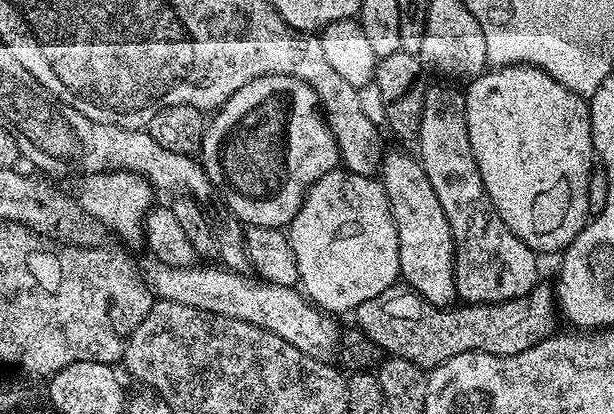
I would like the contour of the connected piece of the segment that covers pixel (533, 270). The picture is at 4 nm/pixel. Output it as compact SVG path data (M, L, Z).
M434 86L421 99L422 115L416 145L416 157L422 163L424 172L432 184L432 192L436 192L436 200L440 200L440 208L444 208L444 216L448 220L450 235L454 241L454 283L458 289L458 298L466 304L493 304L507 302L513 298L523 298L533 286L539 285L539 255L528 248L500 220L494 211L494 205L484 188L484 180L480 180L480 172L476 168L476 156L472 156L472 144L468 140L466 127L466 100L461 93L445 90L442 86Z

